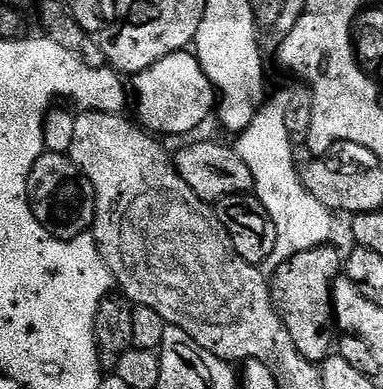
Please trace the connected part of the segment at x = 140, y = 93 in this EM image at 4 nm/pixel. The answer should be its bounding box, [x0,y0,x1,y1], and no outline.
[132,49,216,136]

